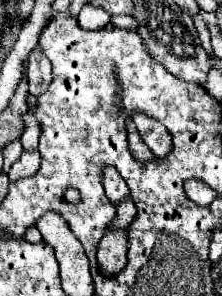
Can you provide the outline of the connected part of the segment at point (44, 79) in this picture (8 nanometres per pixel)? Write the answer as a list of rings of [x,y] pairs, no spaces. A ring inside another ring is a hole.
[[[36,46],[34,52],[30,54],[28,82],[30,82],[30,94],[34,94],[34,96],[44,94],[52,82],[52,66],[40,46]]]

